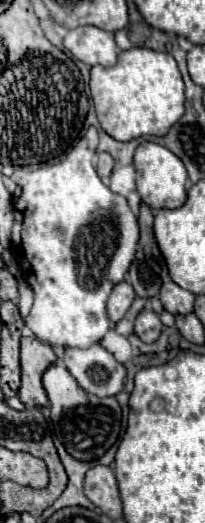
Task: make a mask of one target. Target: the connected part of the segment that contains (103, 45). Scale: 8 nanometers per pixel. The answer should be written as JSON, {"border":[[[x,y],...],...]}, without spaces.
{"border":[[[91,25],[71,29],[63,39],[63,47],[69,49],[85,65],[111,67],[117,63],[117,55],[119,55],[113,33],[107,33]]]}

